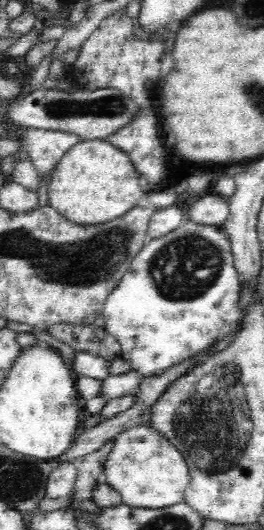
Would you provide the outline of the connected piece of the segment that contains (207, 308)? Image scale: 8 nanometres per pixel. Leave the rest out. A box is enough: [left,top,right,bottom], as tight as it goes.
[102,218,244,377]

